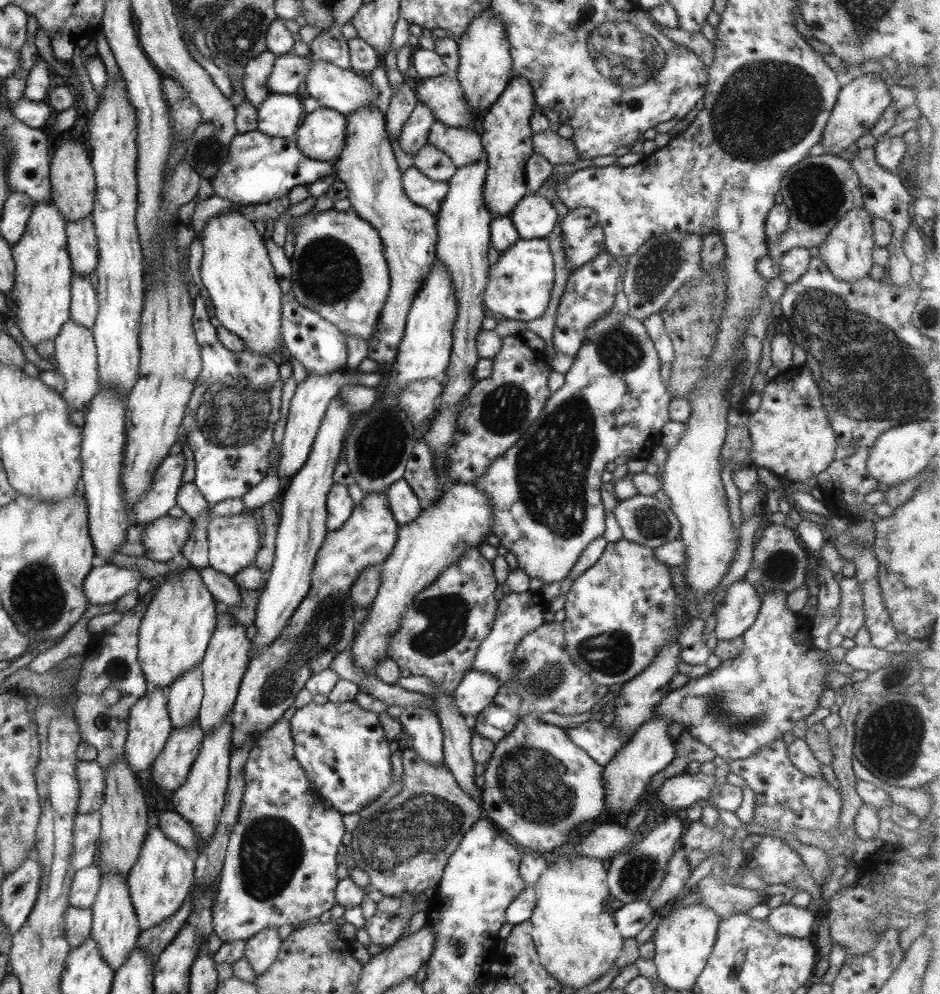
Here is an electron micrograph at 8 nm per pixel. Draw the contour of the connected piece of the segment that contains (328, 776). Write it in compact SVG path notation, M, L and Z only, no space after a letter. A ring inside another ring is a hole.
M313 701L301 708L295 709L288 720L290 724L290 737L293 741L295 760L302 766L309 782L318 789L317 796L327 800L332 808L341 814L357 814L361 808L369 806L377 800L378 796L392 783L391 763L389 757L389 742L383 735L383 729L377 721L377 714L359 708L358 704L351 701L316 704Z

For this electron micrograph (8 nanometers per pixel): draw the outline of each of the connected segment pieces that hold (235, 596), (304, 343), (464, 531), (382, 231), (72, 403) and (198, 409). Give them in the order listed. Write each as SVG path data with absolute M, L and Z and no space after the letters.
M209 565L200 569L198 573L213 600L223 602L227 607L238 605L241 589L230 577L213 570Z
M264 239L264 247L266 248L268 259L270 260L272 269L274 270L275 278L280 286L281 297L281 336L283 339L283 352L285 356L293 356L305 368L307 373L315 373L318 375L327 375L334 370L337 370L346 364L346 348L345 335L339 332L331 323L323 320L318 314L312 310L301 306L293 296L290 289L290 259L285 256L284 250L270 239Z
M454 482L445 494L433 503L424 505L415 521L397 528L397 542L391 554L379 564L380 585L369 605L366 620L359 625L358 635L349 650L353 655L353 666L375 675L375 666L387 654L387 641L398 627L404 608L427 583L453 559L459 558L463 549L477 547L485 540L491 528L490 506L486 496L471 482Z
M368 104L345 118L344 147L333 166L336 180L345 186L346 199L355 214L376 230L390 280L387 296L379 311L379 320L371 338L366 340L366 357L371 357L378 365L391 366L405 330L409 307L436 262L436 219L403 193L402 173L397 168L387 139L384 117L377 107Z
M67 319L59 329L54 342L54 355L52 359L56 362L57 372L64 378L64 390L61 398L65 404L75 411L80 412L85 404L89 404L91 398L97 394L97 361L96 346L92 339L91 331L79 323Z
M199 295L192 303L192 333L199 347L202 367L195 380L189 402L180 429L186 436L187 445L195 460L192 483L211 508L227 498L242 498L254 486L257 486L268 470L269 451L275 422L280 417L280 397L283 382L277 374L278 364L262 354L251 354L248 350L233 352L225 349L215 333L215 327L209 323L209 312Z

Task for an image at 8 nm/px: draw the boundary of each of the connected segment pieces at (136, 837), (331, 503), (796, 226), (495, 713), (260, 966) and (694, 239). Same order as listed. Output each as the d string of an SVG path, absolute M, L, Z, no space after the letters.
M122 753L120 758L106 766L104 772L105 790L103 804L96 810L100 816L100 837L96 853L96 865L101 871L115 871L126 879L139 857L140 848L148 832L147 805L143 799L143 788L137 775L128 769Z
M341 484L331 485L326 494L326 528L327 531L339 531L349 519L354 504L349 498L347 487Z
M825 153L811 157L806 155L784 172L778 198L788 210L787 226L773 242L767 237L764 240L766 254L777 261L791 248L818 248L846 212L863 207L860 182L850 162Z
M543 622L524 634L514 648L514 677L505 681L491 704L476 714L473 731L495 744L513 730L524 714L554 712L575 716L591 710L594 704L604 699L608 687L594 683L579 670L564 648L564 630L560 622Z
M267 926L244 942L242 956L245 957L256 976L263 974L275 960L281 946L275 926Z
M672 230L648 238L637 250L627 257L623 267L621 290L628 302L626 314L635 320L643 320L648 314L659 312L679 287L701 273L702 236L687 231Z

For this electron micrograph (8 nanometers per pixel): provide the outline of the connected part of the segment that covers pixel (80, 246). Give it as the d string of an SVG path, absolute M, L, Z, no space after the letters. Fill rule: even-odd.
M92 216L68 222L65 225L66 249L73 275L87 277L97 269L98 250Z

